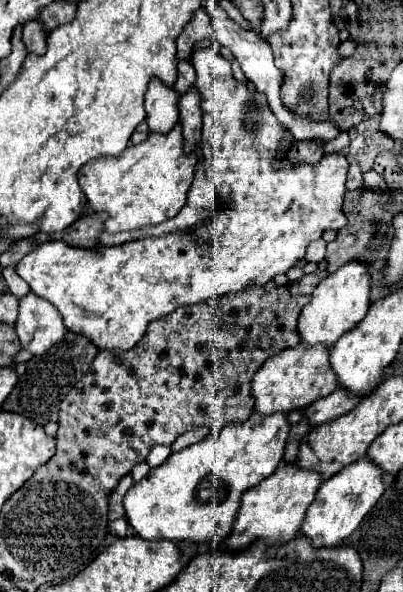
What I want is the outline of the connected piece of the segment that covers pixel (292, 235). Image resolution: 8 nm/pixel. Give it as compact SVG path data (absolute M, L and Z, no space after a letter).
M209 46L209 48L203 48L203 50L197 50L193 52L191 56L191 64L197 72L197 80L195 80L195 86L197 90L203 94L203 102L201 102L201 108L203 108L203 152L205 152L205 174L207 174L207 180L215 186L215 192L219 194L219 204L215 208L215 212L211 214L211 220L213 220L213 226L215 226L215 236L213 240L209 242L201 242L193 236L193 232L189 230L179 230L179 232L169 232L161 238L139 238L139 240L133 240L133 242L125 242L121 246L99 246L99 248L93 248L93 250L85 250L85 248L75 248L75 246L67 246L65 242L61 240L47 240L43 242L41 246L37 246L33 252L29 252L21 262L19 262L19 276L31 286L31 292L35 292L37 296L49 300L63 316L63 322L67 326L67 330L71 332L77 332L77 334L85 334L97 348L107 348L107 350L113 350L113 348L121 348L121 350L127 350L127 348L133 348L141 338L143 334L147 332L147 326L153 322L153 320L159 320L171 312L175 312L179 306L191 306L191 304L197 304L197 302L203 302L203 300L211 300L211 298L219 298L219 296L225 296L229 292L239 292L239 290L245 290L245 288L251 288L251 286L265 286L269 280L273 280L277 274L285 274L289 268L297 266L297 262L301 262L305 258L305 250L307 246L321 238L325 230L341 230L345 224L347 224L347 214L343 214L343 194L345 194L345 180L347 180L347 170L349 170L349 162L343 154L325 154L317 164L305 164L305 162L297 162L297 164L283 164L281 168L275 168L275 162L289 162L289 152L291 148L285 146L285 136L289 134L287 130L283 130L281 122L275 118L275 114L271 114L271 108L267 106L267 98L263 98L263 94L259 94L257 90L251 92L247 88L245 82L239 82L233 78L233 72L231 72L231 66L229 66L229 60L221 56L221 52L215 50Z

